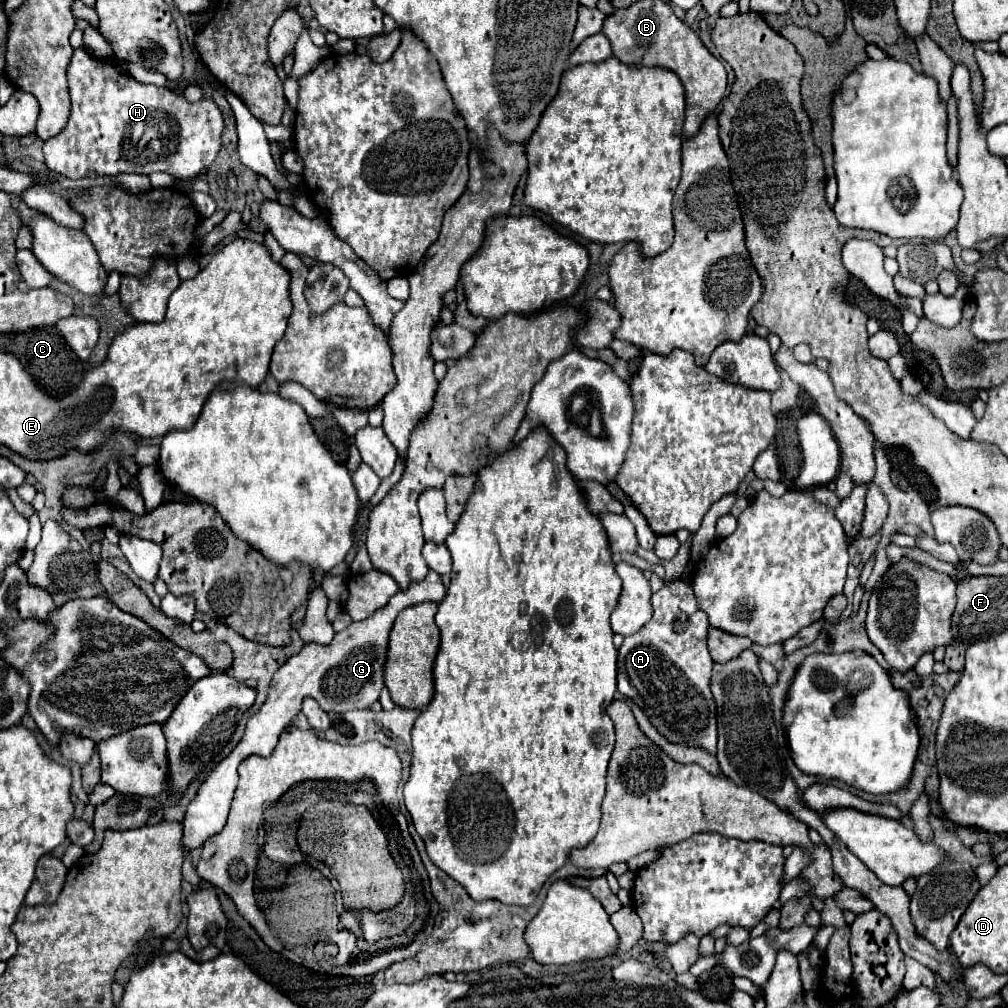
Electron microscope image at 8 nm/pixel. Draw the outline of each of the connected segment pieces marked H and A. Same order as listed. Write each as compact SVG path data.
M85 47L75 49L67 67L67 81L73 105L69 123L61 135L45 141L43 145L45 165L63 177L83 179L91 171L101 177L115 177L121 173L149 175L153 171L163 171L177 179L195 179L213 163L219 153L223 117L217 105L209 99L189 103L183 95L177 95L167 87L137 83L133 77L123 75L113 61L97 59Z
M675 581L651 595L653 617L635 635L625 637L617 659L617 689L633 699L649 721L671 741L699 745L715 753L717 713L709 691L713 659L707 651L707 615L697 607L693 589Z

